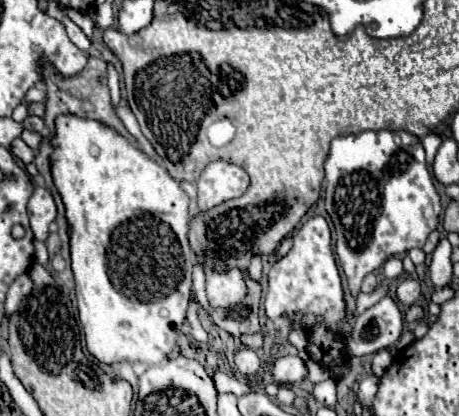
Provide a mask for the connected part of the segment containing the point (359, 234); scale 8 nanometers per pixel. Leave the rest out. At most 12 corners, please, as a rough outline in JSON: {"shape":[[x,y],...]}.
{"shape":[[405,130],[339,136],[325,210],[351,296],[441,198]]}

